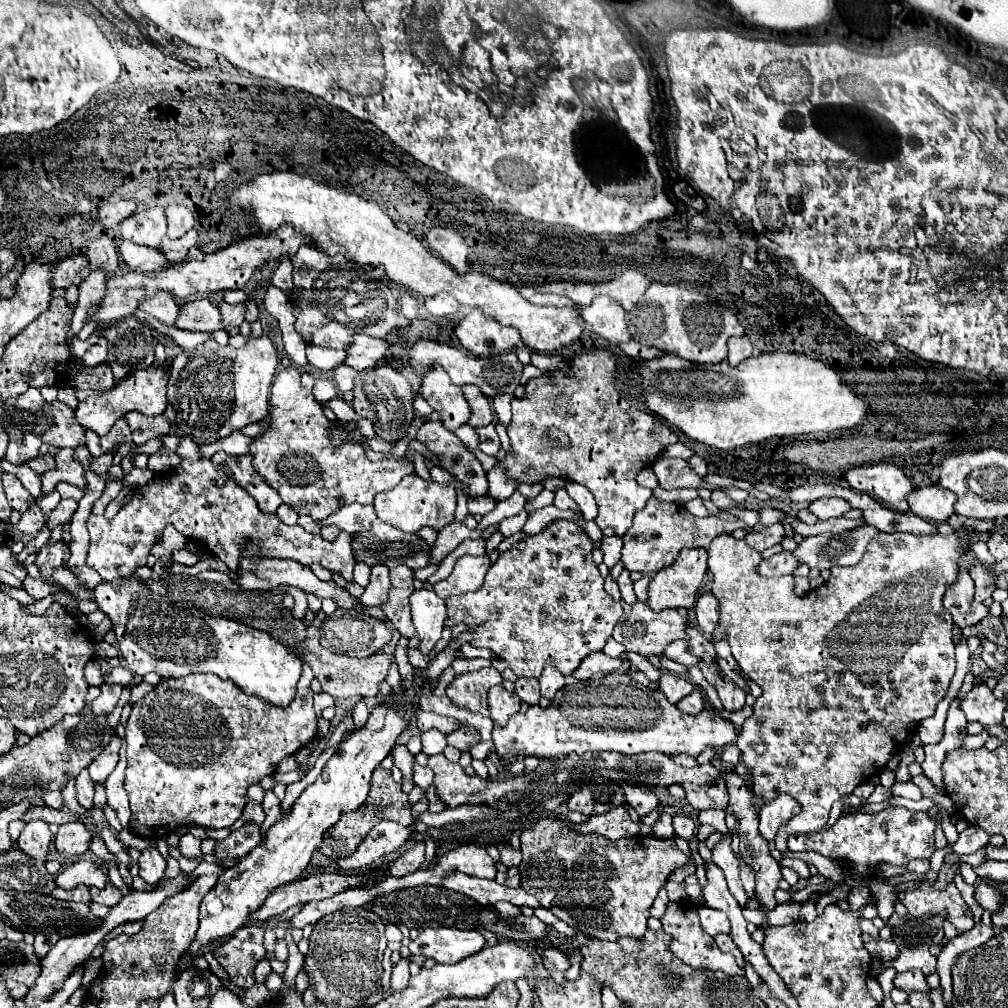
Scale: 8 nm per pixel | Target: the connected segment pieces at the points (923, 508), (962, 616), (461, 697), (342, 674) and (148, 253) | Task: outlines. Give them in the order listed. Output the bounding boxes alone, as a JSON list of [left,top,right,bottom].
[[908,486,956,522],[944,570,988,628],[446,666,494,712],[296,626,394,698],[118,240,168,274]]

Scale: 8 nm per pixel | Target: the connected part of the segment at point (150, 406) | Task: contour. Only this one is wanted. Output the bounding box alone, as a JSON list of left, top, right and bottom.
[74,366,168,436]

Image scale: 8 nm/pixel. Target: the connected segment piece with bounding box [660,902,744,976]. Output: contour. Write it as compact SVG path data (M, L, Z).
M670 902L668 908L666 908L666 914L664 914L664 918L660 918L660 922L662 922L662 930L672 936L672 942L670 942L668 950L676 958L680 958L684 964L692 966L694 970L710 970L710 972L722 970L728 976L744 976L744 968L740 968L736 964L734 956L726 954L726 952L720 952L716 942L714 942L714 938L708 936L700 928L698 908L692 902Z

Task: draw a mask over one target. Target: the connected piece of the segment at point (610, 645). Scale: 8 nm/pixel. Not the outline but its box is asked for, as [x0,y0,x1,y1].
[602,638,626,658]

